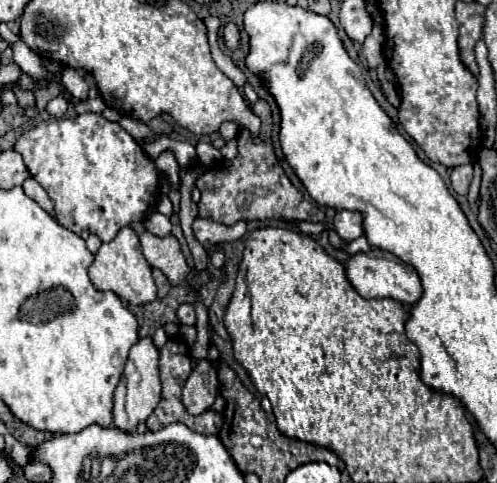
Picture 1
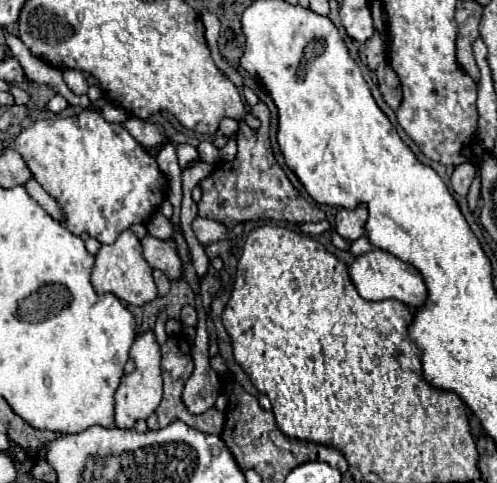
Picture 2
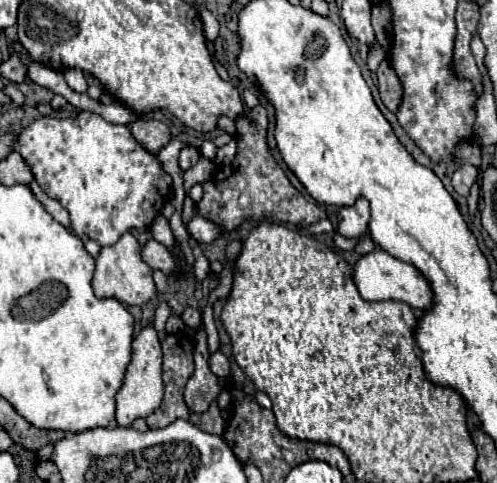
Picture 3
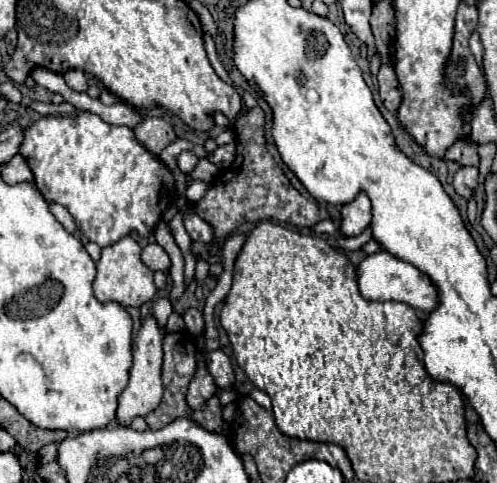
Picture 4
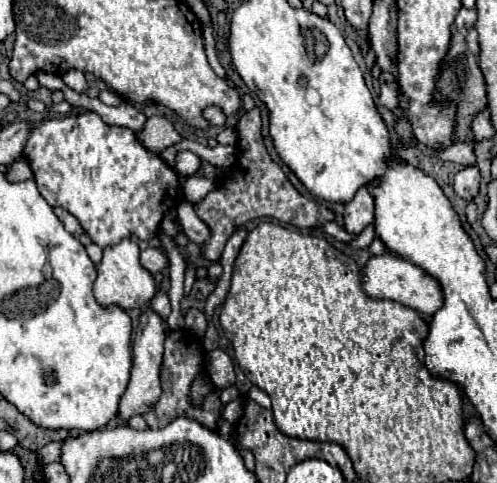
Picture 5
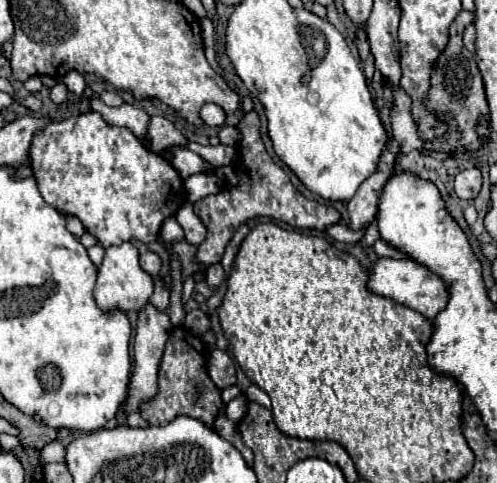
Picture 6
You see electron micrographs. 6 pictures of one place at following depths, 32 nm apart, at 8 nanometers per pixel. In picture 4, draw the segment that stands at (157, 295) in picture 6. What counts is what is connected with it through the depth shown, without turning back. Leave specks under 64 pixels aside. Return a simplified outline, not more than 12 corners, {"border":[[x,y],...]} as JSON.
{"border":[[168,298],[154,302],[154,316],[160,326],[166,324],[172,304]]}

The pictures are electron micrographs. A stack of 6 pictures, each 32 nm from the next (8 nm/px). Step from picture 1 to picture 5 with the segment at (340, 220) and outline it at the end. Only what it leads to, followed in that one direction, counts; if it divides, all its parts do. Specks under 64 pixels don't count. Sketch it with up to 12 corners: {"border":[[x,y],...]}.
{"border":[[362,186],[346,204],[344,228],[362,232],[374,222],[374,196],[370,186]]}

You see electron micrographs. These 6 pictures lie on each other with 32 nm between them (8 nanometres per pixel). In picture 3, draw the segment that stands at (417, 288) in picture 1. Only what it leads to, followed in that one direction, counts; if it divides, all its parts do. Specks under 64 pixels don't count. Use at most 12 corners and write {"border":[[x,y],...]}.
{"border":[[380,248],[358,260],[364,300],[432,306],[432,288],[412,264]]}

